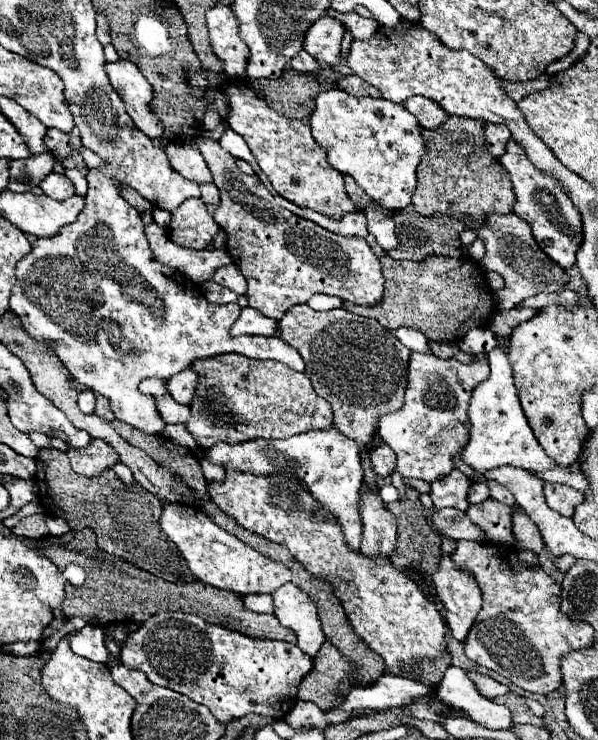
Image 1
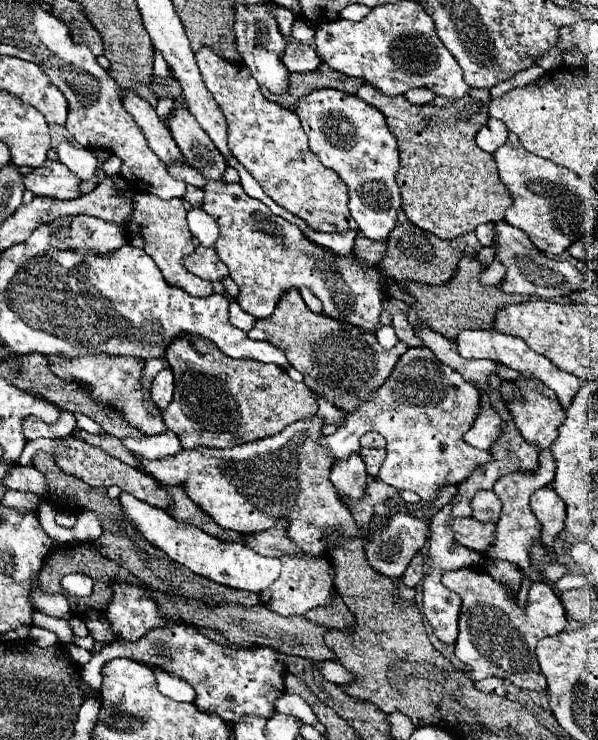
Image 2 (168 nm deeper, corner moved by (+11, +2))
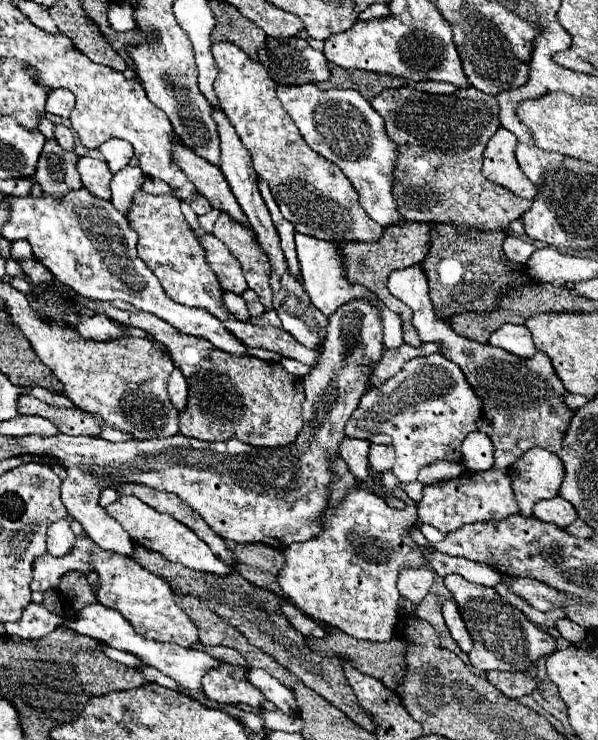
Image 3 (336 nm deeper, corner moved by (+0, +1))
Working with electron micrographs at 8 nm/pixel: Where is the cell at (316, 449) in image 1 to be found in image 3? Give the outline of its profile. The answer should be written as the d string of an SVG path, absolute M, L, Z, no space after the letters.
M433 353L427 357L415 357L403 365L403 369L387 379L379 389L369 389L363 397L359 407L353 411L351 419L347 421L345 435L351 439L367 439L375 433L387 433L393 437L395 446L395 463L392 471L399 483L407 485L417 481L417 475L423 467L435 461L451 461L461 463L461 443L467 433L477 431L477 419L483 417L483 403L481 397L471 389L463 371L441 353Z

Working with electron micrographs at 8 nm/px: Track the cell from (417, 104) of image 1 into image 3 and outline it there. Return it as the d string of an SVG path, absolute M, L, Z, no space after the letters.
M425 81L425 83L417 83L415 85L417 91L423 93L433 93L433 95L447 95L447 93L455 93L457 87L449 85L449 83L439 83L439 81Z

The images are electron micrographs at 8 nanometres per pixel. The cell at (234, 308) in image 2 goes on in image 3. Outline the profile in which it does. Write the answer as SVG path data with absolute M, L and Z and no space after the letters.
M223 293L223 301L225 301L225 305L227 305L227 309L239 319L239 321L249 321L249 311L247 311L247 305L245 305L245 301L243 301L243 297L241 295L237 295L237 293Z

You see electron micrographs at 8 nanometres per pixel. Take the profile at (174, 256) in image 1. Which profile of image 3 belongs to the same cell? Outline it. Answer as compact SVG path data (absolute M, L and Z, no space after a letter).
M211 233L201 235L199 241L205 249L205 261L215 271L221 287L225 291L243 293L247 289L247 283L245 283L239 261L229 253L229 249L217 237L213 237Z

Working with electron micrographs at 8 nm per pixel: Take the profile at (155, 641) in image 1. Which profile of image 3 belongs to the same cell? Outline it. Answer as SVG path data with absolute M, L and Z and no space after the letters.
M219 661L219 665L211 669L211 673L205 673L201 681L205 695L217 703L243 703L255 709L263 707L265 697L247 681L247 667Z

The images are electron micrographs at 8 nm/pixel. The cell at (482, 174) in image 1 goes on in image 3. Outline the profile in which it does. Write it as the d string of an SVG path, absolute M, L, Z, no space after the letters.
M413 87L385 89L371 99L371 107L385 119L387 135L401 145L401 153L395 167L395 199L399 203L399 213L405 221L417 223L447 223L469 237L471 231L495 231L507 229L511 221L519 219L529 207L531 201L517 197L509 189L495 185L483 177L483 151L489 137L501 127L499 121L499 103L495 95L487 95L473 87L457 89L451 95L429 95Z

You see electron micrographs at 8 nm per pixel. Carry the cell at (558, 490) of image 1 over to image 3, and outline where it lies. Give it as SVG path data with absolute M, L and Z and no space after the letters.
M557 495L553 499L543 499L543 501L535 503L533 517L565 529L569 523L573 523L577 519L577 513L575 513L575 507L567 499Z

